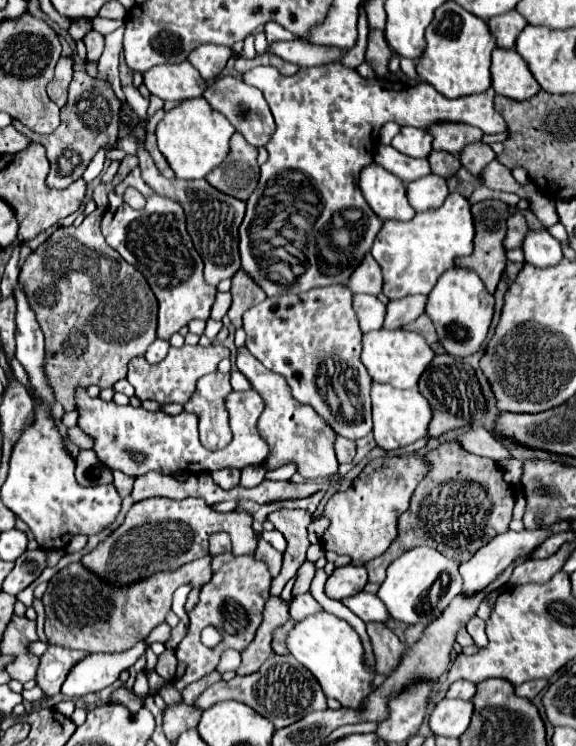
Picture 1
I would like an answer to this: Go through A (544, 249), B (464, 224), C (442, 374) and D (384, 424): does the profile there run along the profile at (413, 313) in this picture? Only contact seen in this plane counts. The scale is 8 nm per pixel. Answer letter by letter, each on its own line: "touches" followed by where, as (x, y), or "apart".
A: apart
B: touches (409, 295)
C: apart
D: apart

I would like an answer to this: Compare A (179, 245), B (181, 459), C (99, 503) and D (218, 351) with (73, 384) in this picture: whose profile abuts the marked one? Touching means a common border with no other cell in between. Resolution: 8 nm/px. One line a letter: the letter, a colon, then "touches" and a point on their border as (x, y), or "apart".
A: touches (140, 273)
B: touches (75, 395)
C: touches (43, 339)
D: touches (129, 362)

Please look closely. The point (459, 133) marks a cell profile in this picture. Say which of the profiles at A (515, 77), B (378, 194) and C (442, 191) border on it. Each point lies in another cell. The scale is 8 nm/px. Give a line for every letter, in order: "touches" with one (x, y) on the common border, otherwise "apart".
A: apart
B: apart
C: apart

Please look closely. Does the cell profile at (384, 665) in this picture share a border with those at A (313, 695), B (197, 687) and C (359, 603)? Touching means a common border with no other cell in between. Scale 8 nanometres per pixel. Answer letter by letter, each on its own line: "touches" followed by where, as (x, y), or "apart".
A: apart
B: apart
C: touches (376, 621)

